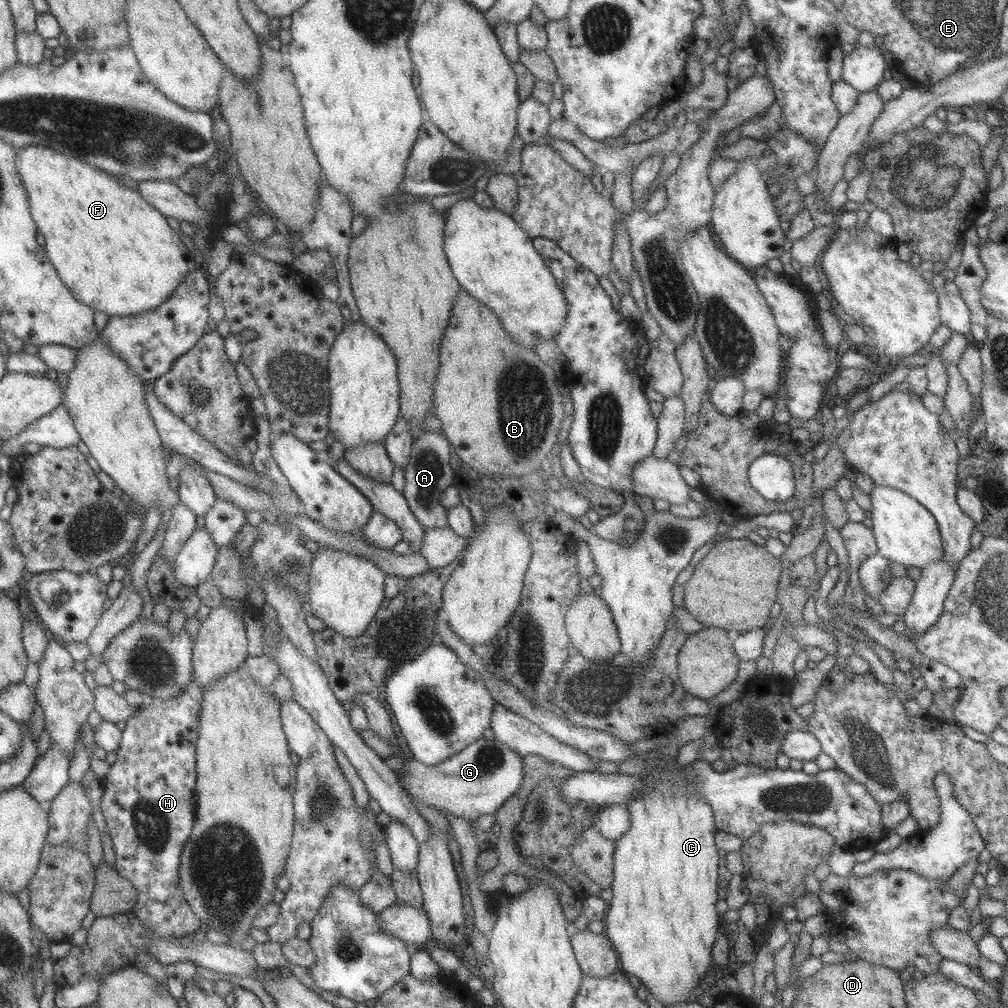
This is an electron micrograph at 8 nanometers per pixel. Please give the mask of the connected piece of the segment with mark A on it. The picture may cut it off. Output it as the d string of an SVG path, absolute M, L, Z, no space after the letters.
M425 431L412 442L407 465L402 470L404 487L402 495L407 505L423 528L441 529L447 525L446 509L439 505L439 497L445 488L453 484L457 475L449 465L451 446L442 431Z

